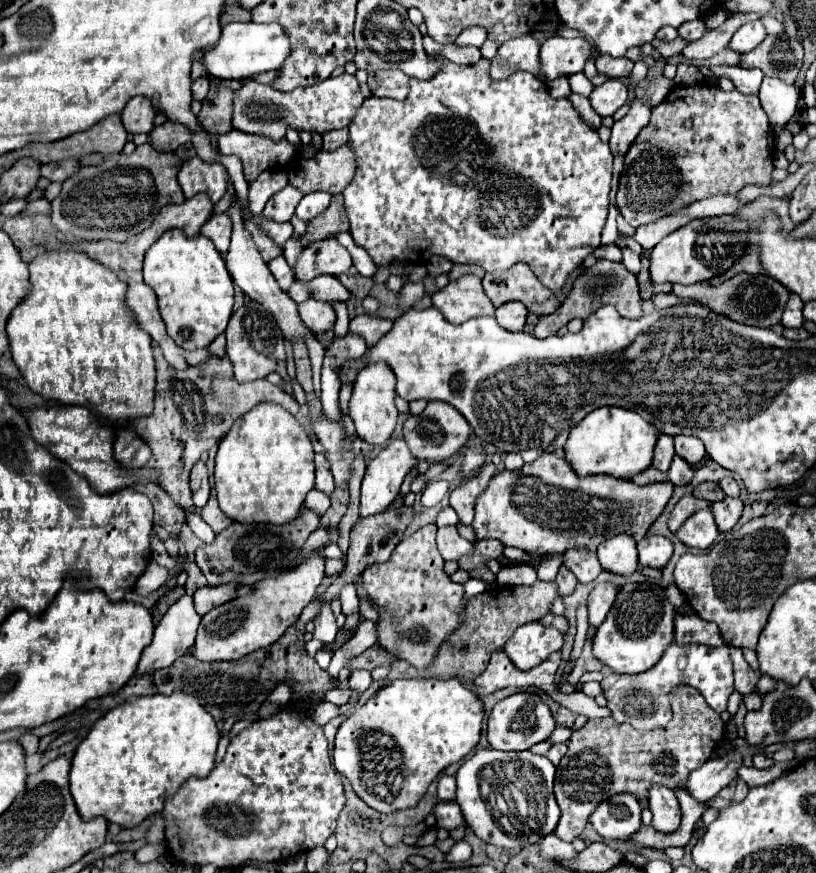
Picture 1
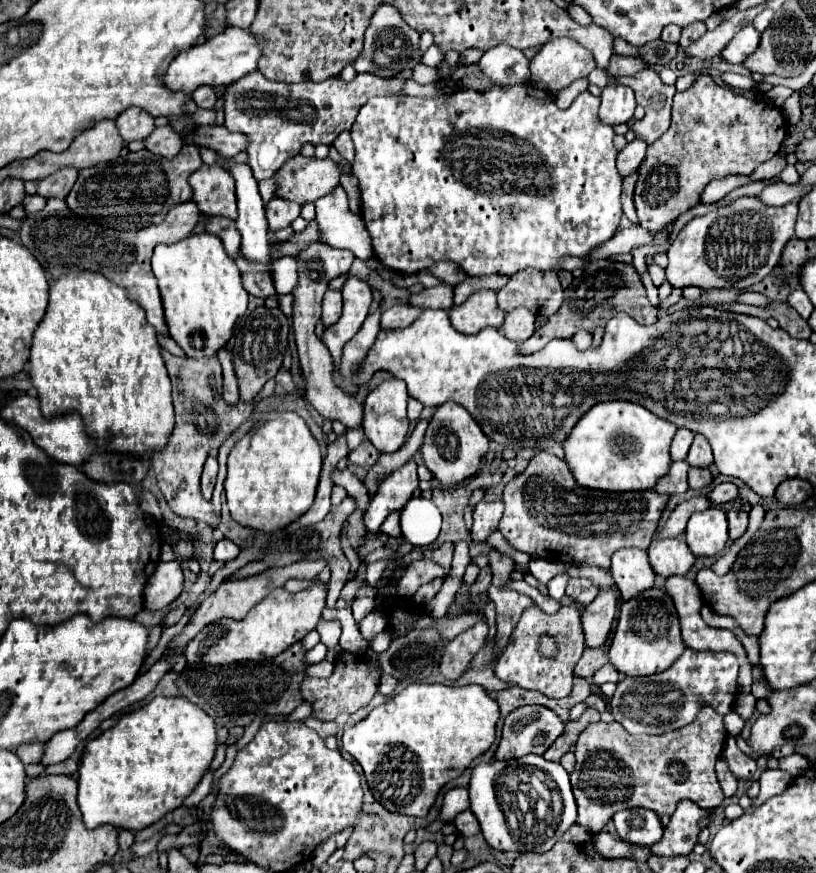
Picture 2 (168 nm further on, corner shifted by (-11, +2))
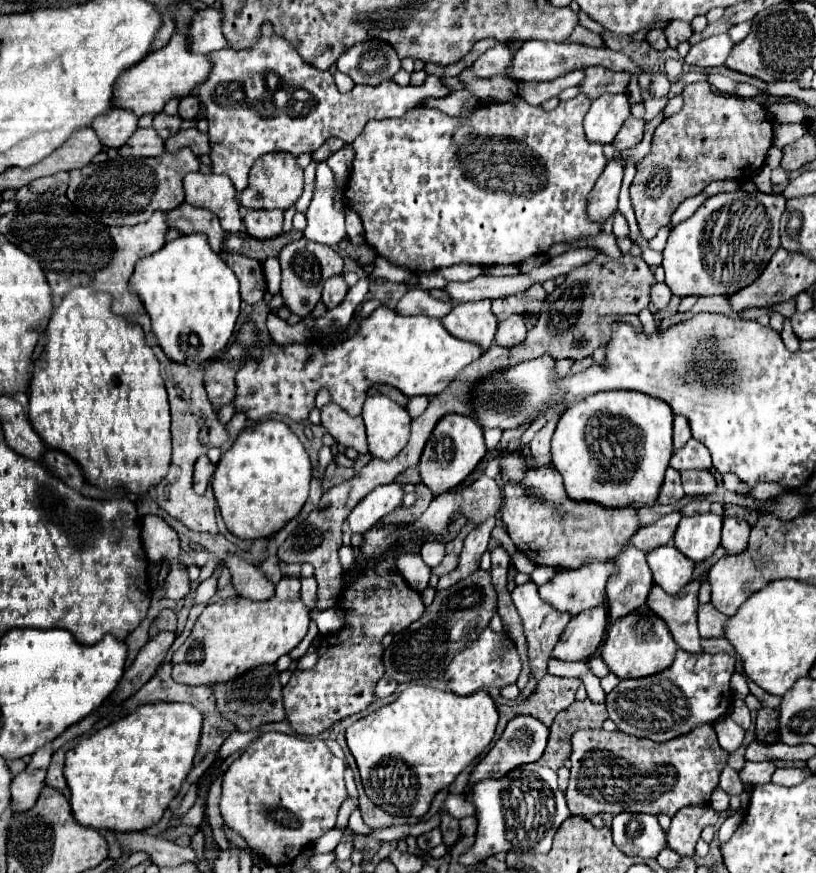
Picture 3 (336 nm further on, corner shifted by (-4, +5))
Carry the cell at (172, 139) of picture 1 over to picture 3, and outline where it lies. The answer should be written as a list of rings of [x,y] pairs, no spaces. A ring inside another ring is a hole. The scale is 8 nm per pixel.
[[[153,127],[137,129],[131,139],[119,149],[121,157],[157,157],[165,151],[165,141]]]

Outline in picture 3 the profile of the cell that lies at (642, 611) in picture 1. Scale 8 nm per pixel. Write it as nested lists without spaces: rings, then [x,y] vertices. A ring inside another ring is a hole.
[[[643,605],[611,625],[601,649],[601,657],[619,679],[625,679],[625,677],[647,677],[667,669],[675,659],[675,651],[677,643],[671,637],[671,631],[665,627],[665,621],[653,615],[653,611],[649,611],[647,605]]]

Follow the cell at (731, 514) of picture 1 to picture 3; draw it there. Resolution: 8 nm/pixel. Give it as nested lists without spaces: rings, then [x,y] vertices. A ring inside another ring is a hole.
[[[727,517],[723,521],[723,535],[721,535],[721,545],[729,555],[737,555],[745,549],[747,539],[749,539],[749,525],[739,519],[739,517]]]

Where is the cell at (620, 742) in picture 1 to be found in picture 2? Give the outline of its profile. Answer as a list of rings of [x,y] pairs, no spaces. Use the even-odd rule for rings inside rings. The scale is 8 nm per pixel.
[[[710,706],[702,708],[696,720],[690,726],[684,726],[684,730],[674,730],[662,736],[632,736],[628,734],[618,722],[604,724],[596,722],[588,726],[574,748],[576,754],[576,770],[570,776],[574,798],[578,804],[578,824],[586,826],[590,832],[600,832],[618,810],[624,808],[648,808],[662,814],[672,814],[676,810],[676,804],[680,800],[692,800],[700,808],[718,808],[724,802],[724,794],[720,790],[720,784],[716,780],[716,760],[722,756],[724,744],[726,744],[726,728],[722,722],[722,716],[718,716]]]

